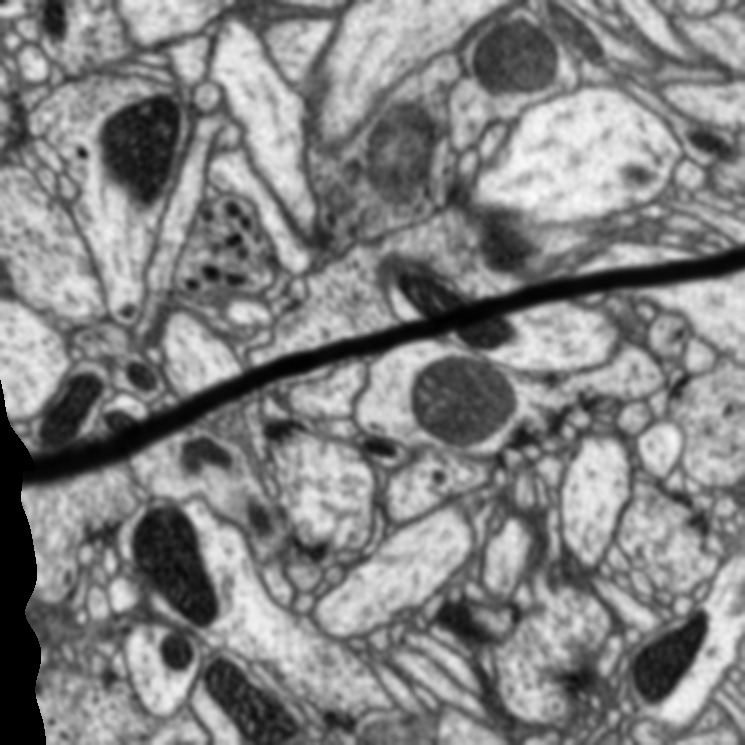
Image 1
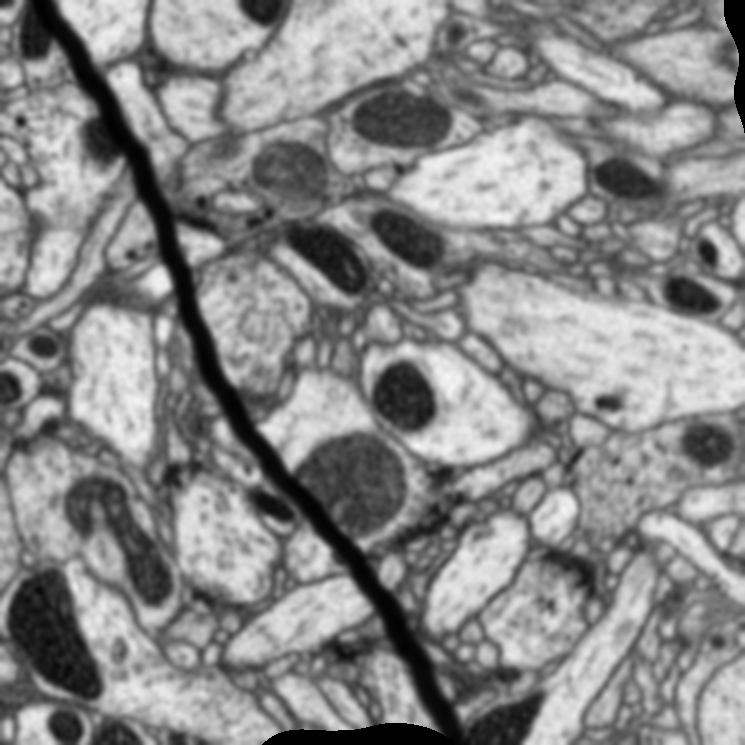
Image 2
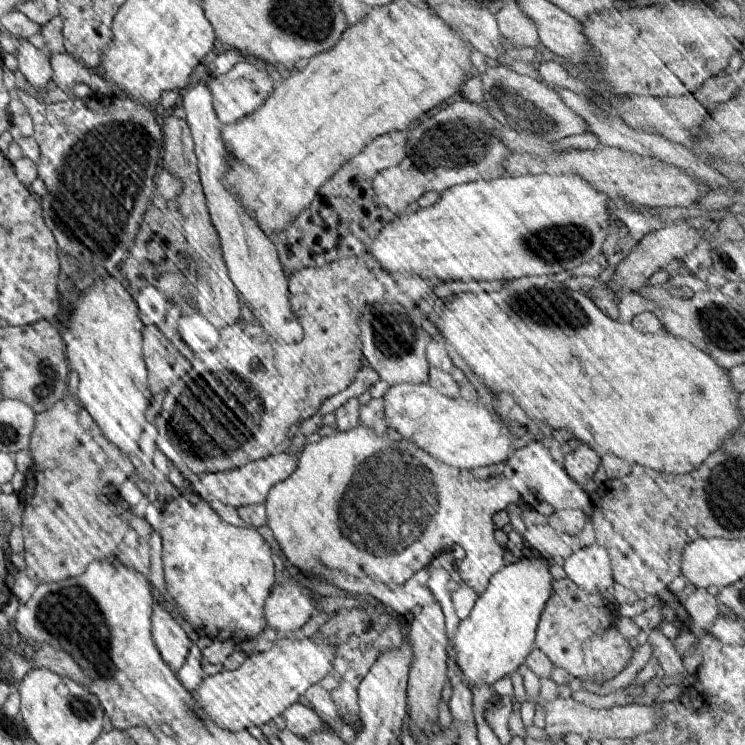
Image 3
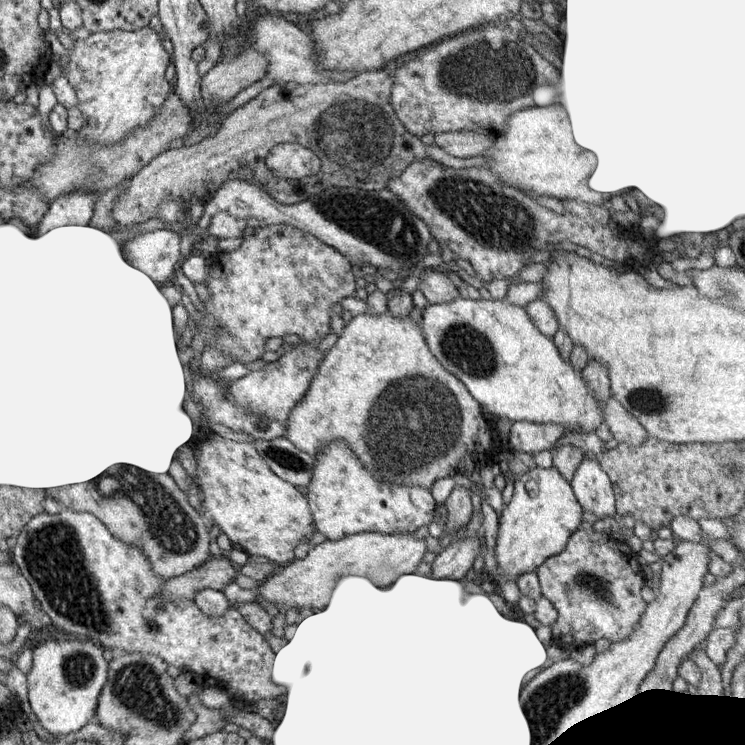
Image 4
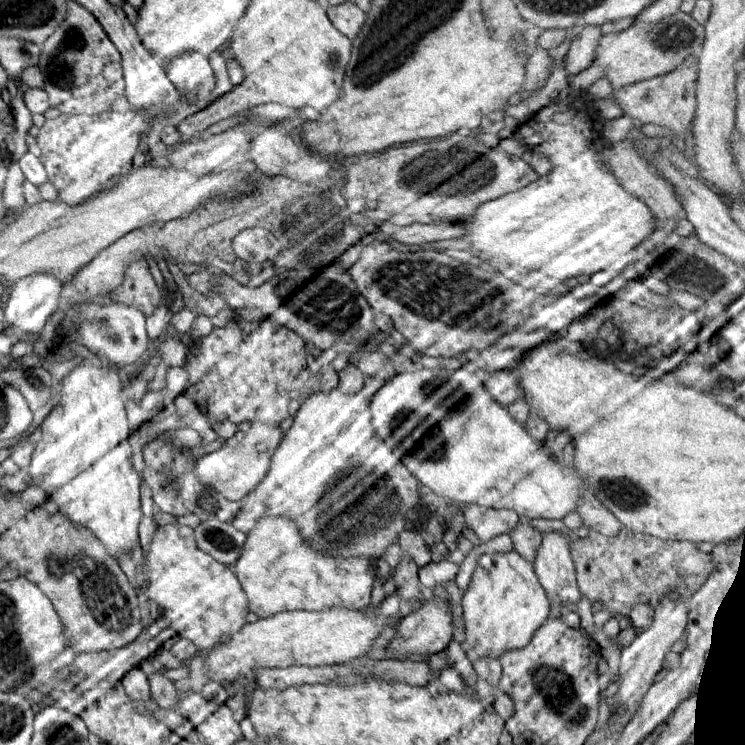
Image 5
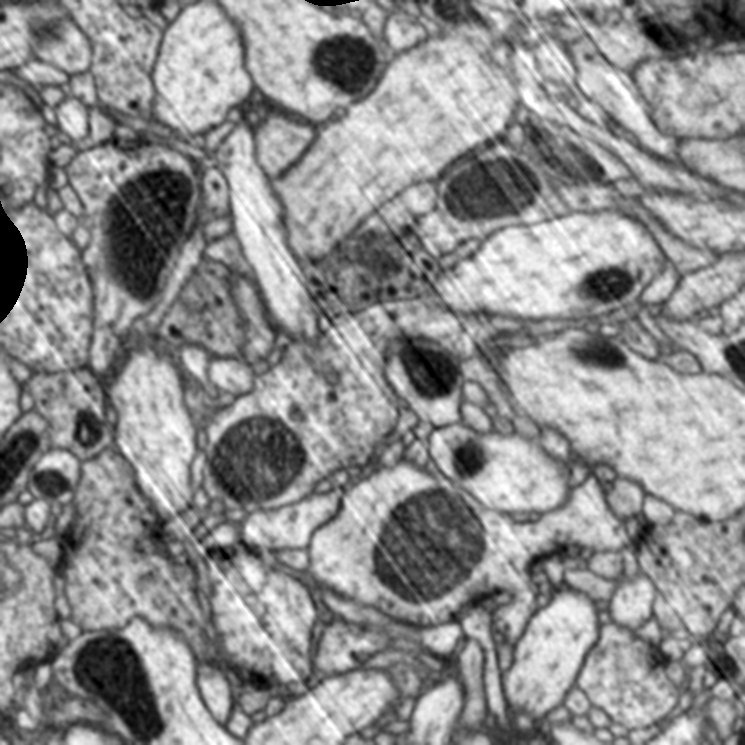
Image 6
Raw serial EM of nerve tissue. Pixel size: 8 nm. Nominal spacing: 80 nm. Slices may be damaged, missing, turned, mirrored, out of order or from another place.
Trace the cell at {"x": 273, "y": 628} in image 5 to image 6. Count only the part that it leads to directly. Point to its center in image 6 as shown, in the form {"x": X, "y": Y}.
{"x": 309, "y": 729}

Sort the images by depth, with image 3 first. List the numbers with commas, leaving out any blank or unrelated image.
3, 6, 1, 2, 4, 5

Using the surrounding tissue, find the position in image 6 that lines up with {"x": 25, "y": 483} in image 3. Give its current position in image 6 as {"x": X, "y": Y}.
{"x": 65, "y": 532}

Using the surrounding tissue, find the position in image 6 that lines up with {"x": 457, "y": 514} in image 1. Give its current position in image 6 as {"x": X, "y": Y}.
{"x": 396, "y": 668}

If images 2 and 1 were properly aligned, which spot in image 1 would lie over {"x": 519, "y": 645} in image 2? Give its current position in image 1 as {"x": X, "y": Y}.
{"x": 661, "y": 573}

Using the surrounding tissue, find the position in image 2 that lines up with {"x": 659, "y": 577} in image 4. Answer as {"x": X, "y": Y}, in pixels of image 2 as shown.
{"x": 614, "y": 591}

